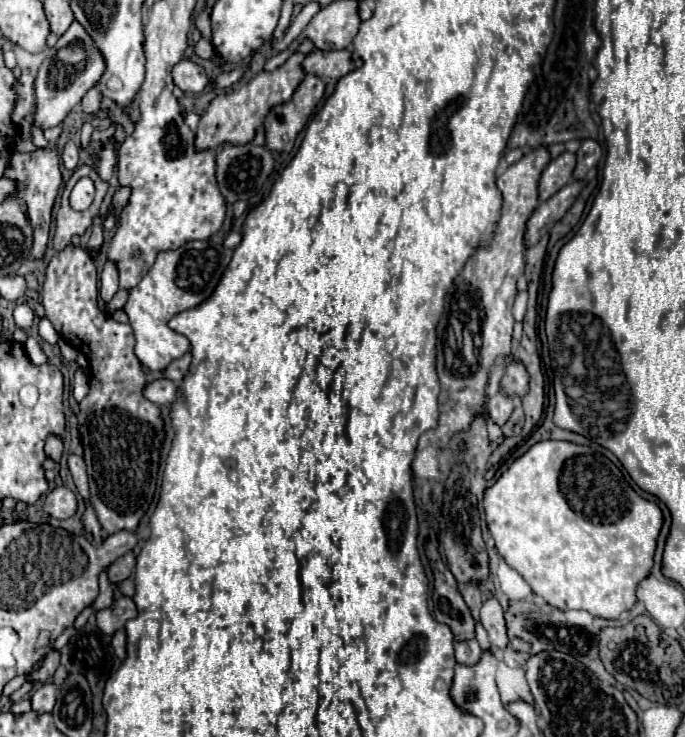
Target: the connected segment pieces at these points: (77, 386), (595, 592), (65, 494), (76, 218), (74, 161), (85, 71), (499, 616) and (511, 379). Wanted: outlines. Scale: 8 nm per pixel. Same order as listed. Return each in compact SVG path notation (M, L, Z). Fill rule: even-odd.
M78 366L76 369L73 383L73 396L78 403L80 403L82 399L84 399L89 391L88 378L81 372L83 372L82 368Z
M538 441L532 445L522 457L518 457L500 477L498 481L484 491L484 511L486 511L486 523L488 529L496 541L496 549L502 555L502 559L514 567L526 583L532 587L536 595L540 595L546 603L550 603L556 609L584 609L594 617L604 617L604 619L618 619L620 613L630 611L636 603L636 585L650 573L652 569L652 559L654 559L654 549L656 549L656 537L662 529L662 511L654 501L648 501L640 497L624 479L622 471L600 451L594 451L592 447L586 445L576 445L570 441Z
M56 487L44 495L44 511L54 519L72 517L76 505L76 495L68 487Z
M82 165L82 167L78 167L74 171L74 175L70 177L70 181L66 183L66 187L62 191L62 203L60 203L60 209L56 213L56 231L54 231L54 241L52 241L56 251L62 251L62 247L66 247L70 243L70 239L72 239L74 233L82 235L86 231L86 227L92 225L92 219L98 215L100 203L102 203L106 191L108 191L108 187L110 187L108 181L102 181L100 175L96 173L96 169L90 167L90 165ZM84 175L94 181L94 185L96 185L96 197L94 197L92 205L86 211L74 211L70 207L70 203L68 203L68 195L72 191L74 183L80 177L84 177Z
M72 141L66 143L66 147L62 151L62 161L64 161L66 169L70 169L70 171L76 169L76 165L78 165L78 147Z
M74 21L68 31L58 39L58 43L48 49L46 59L36 75L36 115L34 123L42 129L58 125L72 109L80 103L84 93L92 89L106 69L106 61L86 29Z
M490 597L480 611L480 623L488 631L490 643L494 649L504 651L508 645L508 635L506 635L506 623L504 623L504 613L496 597Z
M514 361L510 365L506 365L502 381L500 381L502 391L506 391L506 395L524 395L526 387L528 387L528 375L526 375L526 367L522 367L520 361Z

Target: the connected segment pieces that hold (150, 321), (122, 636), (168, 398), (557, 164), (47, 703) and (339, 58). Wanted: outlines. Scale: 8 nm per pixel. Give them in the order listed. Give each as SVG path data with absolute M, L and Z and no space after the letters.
M190 241L178 249L162 251L156 257L152 269L144 275L144 279L130 291L130 297L124 305L124 311L130 319L130 327L136 337L136 357L142 365L152 371L164 371L168 363L182 357L190 349L190 341L184 335L178 335L168 327L170 315L178 311L186 311L196 307L204 299L208 299L226 271L232 259L232 249L210 241Z
M118 629L118 631L112 635L112 649L114 649L114 653L116 653L120 659L126 657L126 633L124 633L124 629Z
M154 379L144 385L142 395L156 405L170 405L176 399L176 383L170 379Z
M564 151L556 159L552 159L544 167L542 177L540 177L540 183L538 183L540 201L550 199L558 189L562 189L572 179L574 167L576 167L576 157L572 153L568 153L568 151Z
M42 683L36 687L34 695L32 695L32 709L38 713L48 713L54 707L54 699L56 699L56 691L58 687L54 683Z
M314 49L310 55L304 57L302 69L304 73L312 73L320 79L340 79L342 75L348 75L358 63L350 59L350 49L340 51L318 51Z

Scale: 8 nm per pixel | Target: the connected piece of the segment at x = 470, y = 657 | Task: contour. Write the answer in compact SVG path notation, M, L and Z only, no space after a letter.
M476 639L464 641L464 643L454 643L454 649L456 649L456 661L462 665L476 665L482 655L482 649Z

